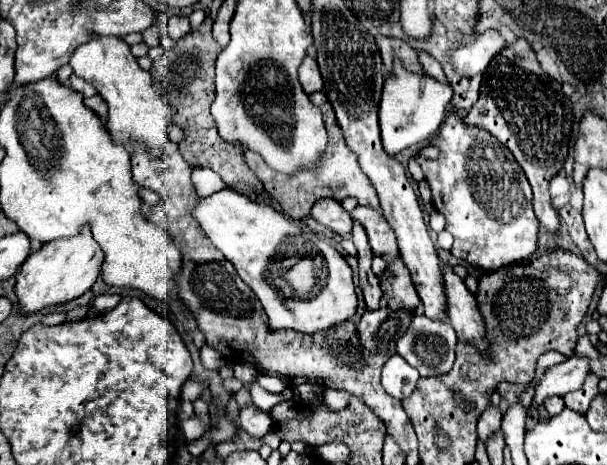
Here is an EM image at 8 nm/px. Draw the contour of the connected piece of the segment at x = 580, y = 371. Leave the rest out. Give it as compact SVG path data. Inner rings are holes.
M576 355L568 357L564 363L554 365L550 369L546 369L546 373L538 379L538 383L534 383L534 395L532 406L528 410L526 420L526 430L531 429L538 423L539 415L537 407L550 395L560 395L564 397L570 391L576 391L582 387L586 375L588 375L588 361L580 359Z

